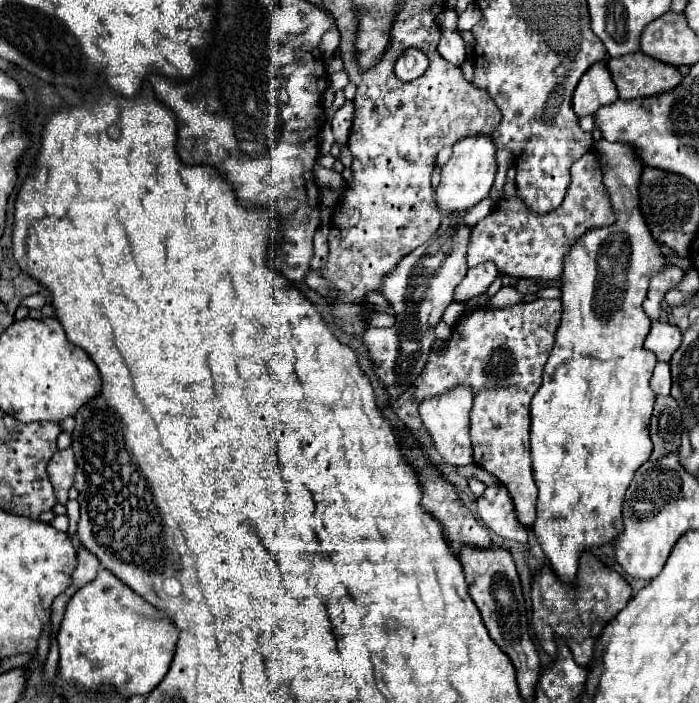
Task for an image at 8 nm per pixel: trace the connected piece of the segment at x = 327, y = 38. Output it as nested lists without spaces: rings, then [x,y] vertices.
[[[333,27],[333,29],[325,31],[325,35],[323,35],[323,39],[321,39],[319,49],[321,49],[323,57],[325,57],[325,59],[329,59],[331,55],[335,55],[337,47],[339,47],[339,31],[337,31],[337,27]]]

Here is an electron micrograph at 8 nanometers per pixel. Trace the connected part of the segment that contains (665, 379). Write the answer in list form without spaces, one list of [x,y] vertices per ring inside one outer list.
[[[657,363],[655,371],[651,375],[651,389],[657,395],[667,395],[671,389],[671,373],[669,373],[669,363]]]

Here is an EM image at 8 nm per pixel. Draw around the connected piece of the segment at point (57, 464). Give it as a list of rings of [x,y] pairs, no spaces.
[[[63,449],[63,451],[57,451],[49,465],[47,465],[47,473],[49,473],[49,481],[55,489],[55,495],[57,495],[57,501],[59,503],[67,503],[67,493],[73,485],[73,479],[75,479],[75,457],[73,457],[73,451],[71,449]]]

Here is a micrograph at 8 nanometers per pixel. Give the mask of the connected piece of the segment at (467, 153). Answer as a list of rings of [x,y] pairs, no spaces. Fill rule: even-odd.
[[[469,135],[469,137],[459,139],[459,143],[453,145],[453,155],[443,165],[441,185],[435,191],[437,207],[445,215],[463,213],[489,195],[495,181],[495,173],[497,173],[495,151],[497,149],[495,149],[495,143],[491,143],[491,135]]]

